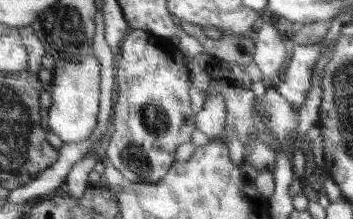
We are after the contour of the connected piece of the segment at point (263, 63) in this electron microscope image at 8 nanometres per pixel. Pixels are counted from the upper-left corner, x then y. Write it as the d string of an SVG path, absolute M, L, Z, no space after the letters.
M263 23L255 39L253 61L260 68L263 78L276 83L282 63L288 61L290 44L272 24Z

